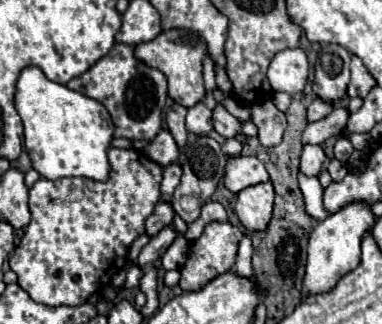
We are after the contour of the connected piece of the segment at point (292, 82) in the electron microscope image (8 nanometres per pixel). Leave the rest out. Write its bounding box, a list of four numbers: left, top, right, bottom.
[268,48,308,94]

